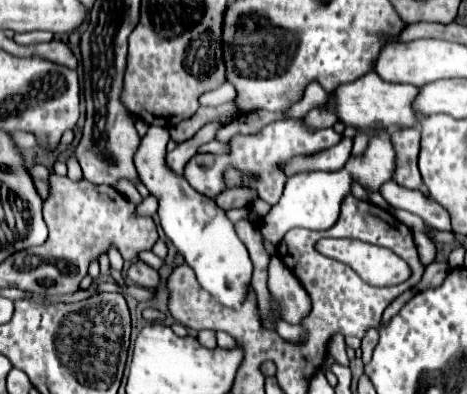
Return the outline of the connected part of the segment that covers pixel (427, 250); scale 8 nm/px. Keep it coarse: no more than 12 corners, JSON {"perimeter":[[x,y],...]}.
{"perimeter":[[415,232],[415,246],[423,266],[435,260],[435,244],[423,232]]}

